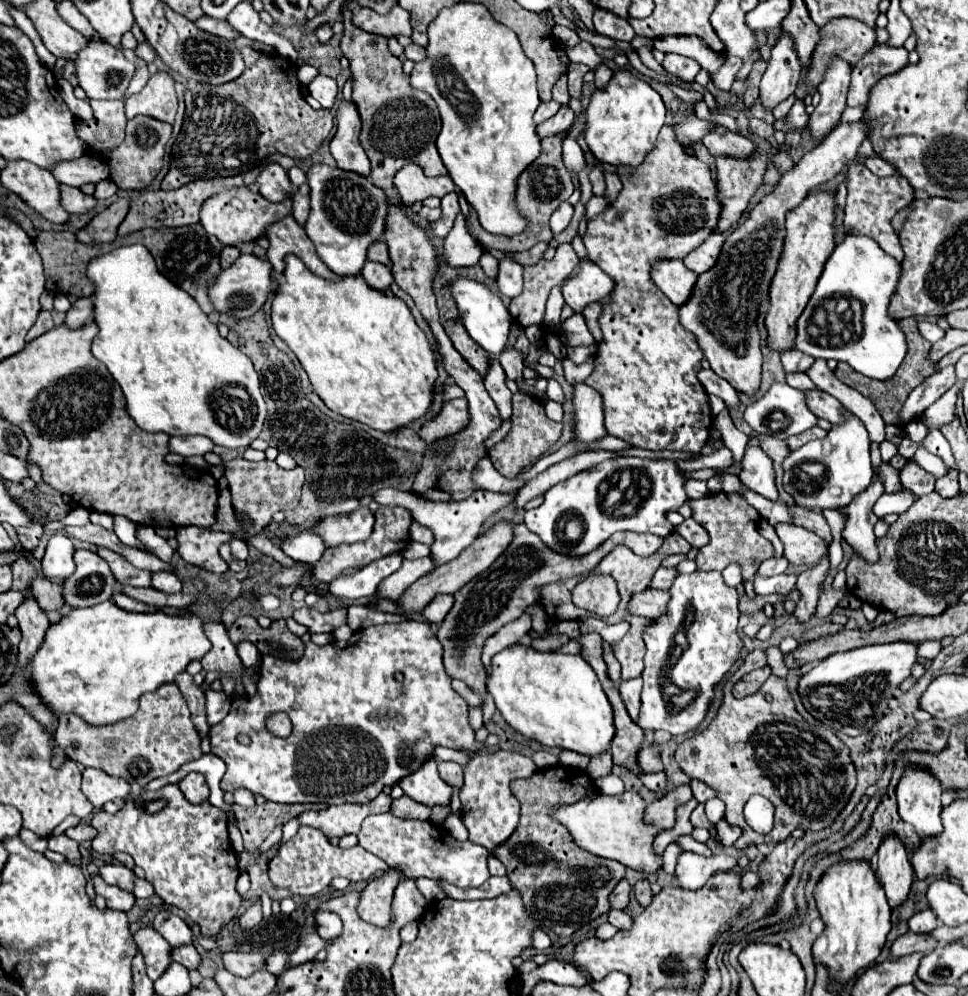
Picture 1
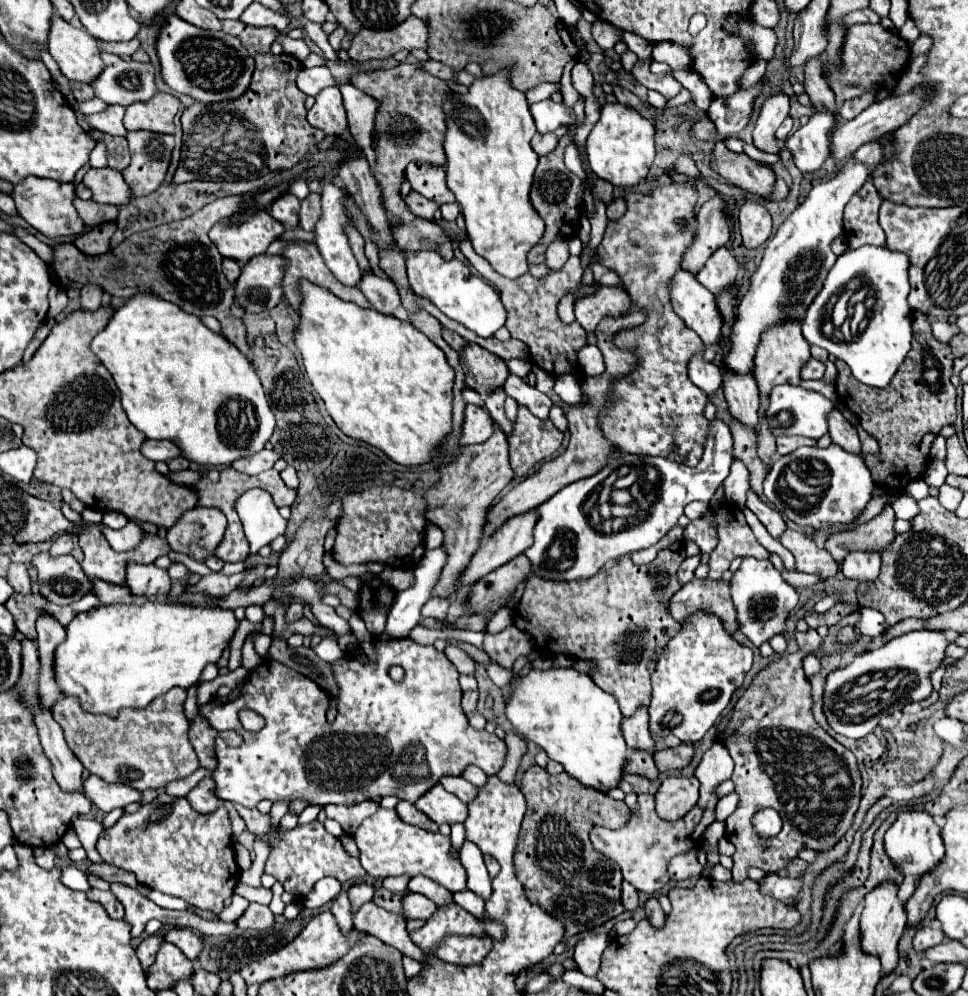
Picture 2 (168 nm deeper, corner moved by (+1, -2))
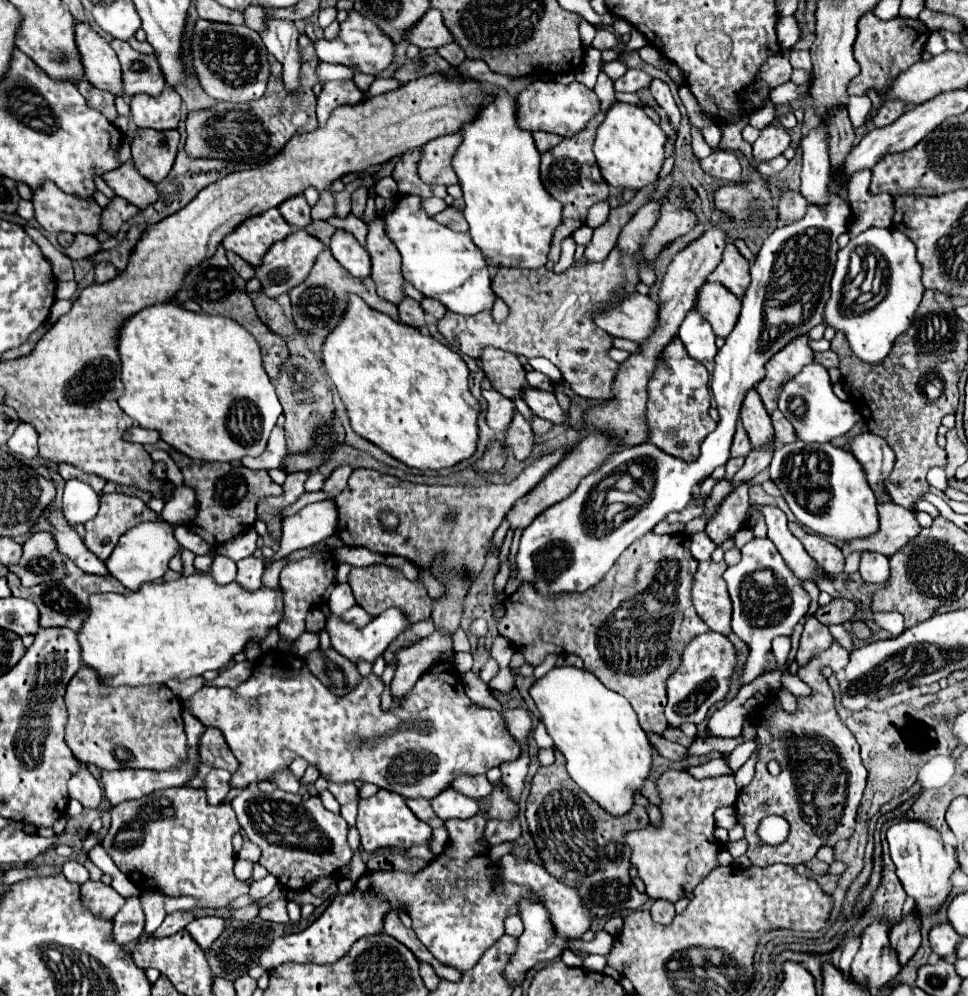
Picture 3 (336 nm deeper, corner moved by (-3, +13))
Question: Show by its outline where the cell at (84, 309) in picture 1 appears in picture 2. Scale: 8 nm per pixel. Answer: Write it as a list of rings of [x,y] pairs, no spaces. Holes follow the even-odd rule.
[[[84,285],[82,287],[82,295],[80,295],[80,303],[82,303],[82,309],[86,311],[96,311],[100,305],[102,305],[102,295],[104,295],[104,289],[98,287],[98,285]]]

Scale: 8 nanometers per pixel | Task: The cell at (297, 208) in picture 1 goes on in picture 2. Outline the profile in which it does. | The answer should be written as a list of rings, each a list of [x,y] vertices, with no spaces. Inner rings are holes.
[[[310,193],[304,201],[302,201],[302,209],[300,209],[300,227],[304,231],[312,231],[318,223],[322,215],[322,205],[320,205],[320,195],[318,193]]]

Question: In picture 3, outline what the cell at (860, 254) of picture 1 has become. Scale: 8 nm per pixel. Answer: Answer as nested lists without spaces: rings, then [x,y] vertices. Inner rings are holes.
[[[868,228],[838,252],[834,276],[830,282],[830,298],[824,306],[824,324],[844,332],[852,352],[860,360],[868,364],[880,364],[880,360],[884,360],[884,356],[888,356],[888,352],[892,350],[894,340],[912,326],[916,308],[924,294],[920,274],[922,268],[916,260],[916,246],[912,244],[912,240],[908,240],[908,236],[904,236],[904,232],[898,232],[894,228]],[[852,252],[858,252],[862,256],[862,270],[866,276],[868,272],[874,272],[872,294],[880,296],[880,300],[864,300],[864,304],[846,300],[846,296],[862,294],[858,292],[858,286],[854,288],[854,278],[848,278]]]

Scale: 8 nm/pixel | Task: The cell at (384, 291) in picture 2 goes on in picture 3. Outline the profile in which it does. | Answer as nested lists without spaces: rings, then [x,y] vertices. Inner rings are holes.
[[[404,296],[404,300],[398,304],[398,314],[400,314],[400,320],[404,324],[410,324],[414,328],[424,328],[426,326],[426,314],[424,314],[424,310],[410,296]]]

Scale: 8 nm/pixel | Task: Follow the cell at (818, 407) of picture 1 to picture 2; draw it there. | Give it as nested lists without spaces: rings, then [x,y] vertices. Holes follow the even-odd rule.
[[[832,411],[832,415],[828,415],[830,421],[830,437],[832,443],[842,447],[848,453],[856,453],[862,455],[862,443],[858,439],[856,429],[844,419],[844,415],[840,411]]]

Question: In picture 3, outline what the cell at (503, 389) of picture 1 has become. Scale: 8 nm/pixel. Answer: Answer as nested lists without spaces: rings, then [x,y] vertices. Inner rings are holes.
[[[514,412],[514,418],[506,430],[506,444],[518,460],[528,458],[532,452],[534,432],[530,428],[530,422],[520,412]]]

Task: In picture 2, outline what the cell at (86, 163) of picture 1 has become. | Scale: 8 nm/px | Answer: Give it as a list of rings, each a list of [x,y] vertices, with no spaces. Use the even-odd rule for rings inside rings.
[[[110,167],[104,169],[88,169],[84,175],[86,187],[92,191],[92,199],[96,203],[106,203],[106,205],[116,205],[122,207],[130,201],[132,191],[128,183],[124,183],[122,173]]]

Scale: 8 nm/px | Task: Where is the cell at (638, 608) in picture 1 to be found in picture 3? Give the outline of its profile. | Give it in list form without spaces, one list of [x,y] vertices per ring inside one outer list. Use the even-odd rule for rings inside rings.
[[[700,562],[692,582],[692,602],[698,616],[708,624],[710,630],[728,636],[732,632],[732,602],[722,578],[724,570],[724,562]]]

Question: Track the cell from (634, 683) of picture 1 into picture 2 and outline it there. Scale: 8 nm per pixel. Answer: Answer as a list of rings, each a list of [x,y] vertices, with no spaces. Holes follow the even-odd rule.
[[[640,709],[640,711],[636,711],[636,715],[632,719],[624,719],[622,733],[624,733],[628,747],[646,751],[650,755],[656,753],[654,739],[650,737],[650,731],[648,731],[648,709]]]

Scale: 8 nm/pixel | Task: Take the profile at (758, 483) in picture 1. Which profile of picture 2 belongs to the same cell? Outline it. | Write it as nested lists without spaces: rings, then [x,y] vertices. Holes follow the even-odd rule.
[[[748,491],[746,507],[762,521],[762,525],[768,529],[768,533],[770,533],[774,539],[780,539],[780,535],[782,535],[784,529],[786,529],[786,523],[784,523],[784,519],[780,517],[778,511],[772,511],[772,507],[768,507],[764,501],[760,501],[758,495],[752,495],[752,491]]]

